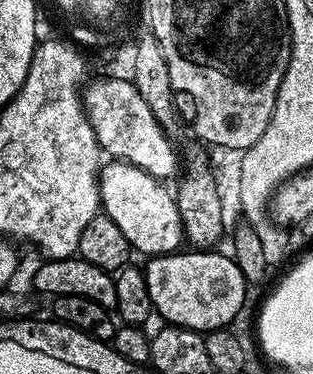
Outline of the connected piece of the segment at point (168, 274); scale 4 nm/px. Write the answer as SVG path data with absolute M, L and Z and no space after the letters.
M180 249L169 255L156 255L146 260L145 274L147 276L147 284L149 285L149 297L151 298L151 305L156 316L160 315L163 321L166 321L173 327L188 327L200 333L209 331L217 331L220 329L227 329L232 326L231 322L239 315L239 310L243 307L243 302L247 299L247 290L249 284L246 277L241 273L241 269L235 264L234 258L230 254L218 255L218 250L215 249Z

